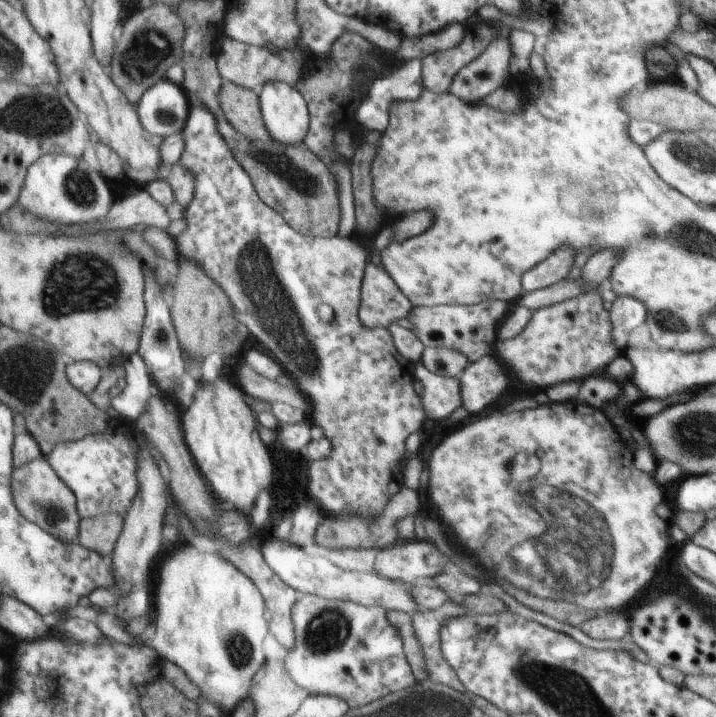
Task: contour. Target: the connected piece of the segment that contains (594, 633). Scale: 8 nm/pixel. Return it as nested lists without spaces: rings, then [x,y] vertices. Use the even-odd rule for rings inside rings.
[[[620,610],[612,614],[612,618],[596,616],[596,618],[585,620],[580,628],[590,638],[601,641],[617,641],[628,634],[630,631],[630,622],[626,618],[625,612]]]

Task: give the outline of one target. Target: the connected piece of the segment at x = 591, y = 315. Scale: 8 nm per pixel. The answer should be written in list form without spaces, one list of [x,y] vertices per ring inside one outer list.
[[[600,292],[586,293],[533,312],[526,328],[516,338],[495,341],[494,354],[502,366],[520,382],[546,390],[566,381],[582,381],[578,401],[600,408],[606,400],[620,396],[620,386],[607,376],[607,366],[620,355],[611,342],[611,314],[602,305]]]

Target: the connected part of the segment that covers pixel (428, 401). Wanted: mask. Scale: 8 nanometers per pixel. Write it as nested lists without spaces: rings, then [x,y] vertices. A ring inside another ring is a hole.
[[[421,362],[415,363],[414,376],[422,382],[422,406],[426,416],[433,421],[448,418],[454,410],[463,406],[459,377],[445,377],[430,372]]]

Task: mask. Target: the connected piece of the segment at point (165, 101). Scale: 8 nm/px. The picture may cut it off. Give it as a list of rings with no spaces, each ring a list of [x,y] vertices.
[[[160,80],[136,104],[141,124],[156,136],[180,133],[188,114],[188,100],[174,81]]]

